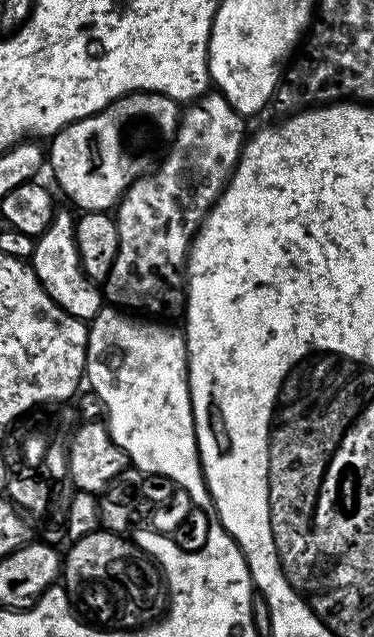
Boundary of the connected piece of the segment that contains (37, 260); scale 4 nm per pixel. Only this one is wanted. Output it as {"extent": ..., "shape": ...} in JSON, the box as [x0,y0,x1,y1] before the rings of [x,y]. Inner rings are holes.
{"extent":[31,209,103,320],"shape":[[[58,209],[48,229],[36,239],[31,269],[49,295],[71,316],[92,320],[103,309],[103,294],[98,283],[92,282],[81,268],[81,257],[77,254],[75,218],[67,211]]]}

